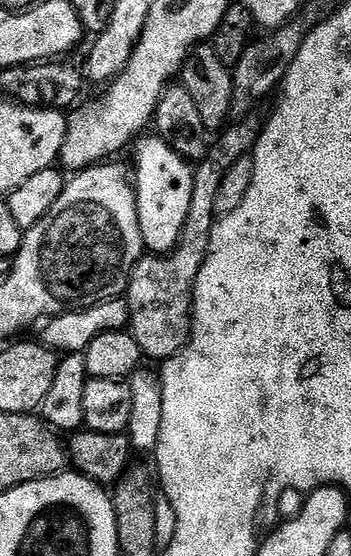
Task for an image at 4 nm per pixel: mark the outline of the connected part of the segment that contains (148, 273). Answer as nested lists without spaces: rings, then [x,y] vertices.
[[[236,121],[223,128],[220,140],[213,142],[204,158],[195,164],[194,197],[190,201],[190,213],[182,229],[182,237],[173,251],[148,253],[136,262],[128,282],[126,302],[128,304],[127,330],[138,341],[138,349],[145,360],[167,361],[180,354],[192,336],[192,290],[196,278],[208,256],[212,229],[218,222],[214,200],[222,177],[242,157],[252,154],[256,146],[257,128],[248,121]]]

